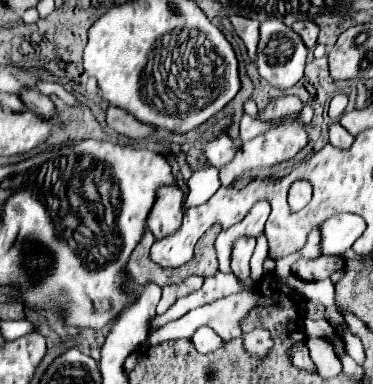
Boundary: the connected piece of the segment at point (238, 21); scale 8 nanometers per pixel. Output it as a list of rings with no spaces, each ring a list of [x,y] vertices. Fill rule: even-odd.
[[[231,16],[231,24],[235,28],[235,34],[245,42],[249,60],[255,60],[255,50],[257,50],[257,42],[259,42],[259,22],[251,20],[251,18],[243,18],[243,16]]]

